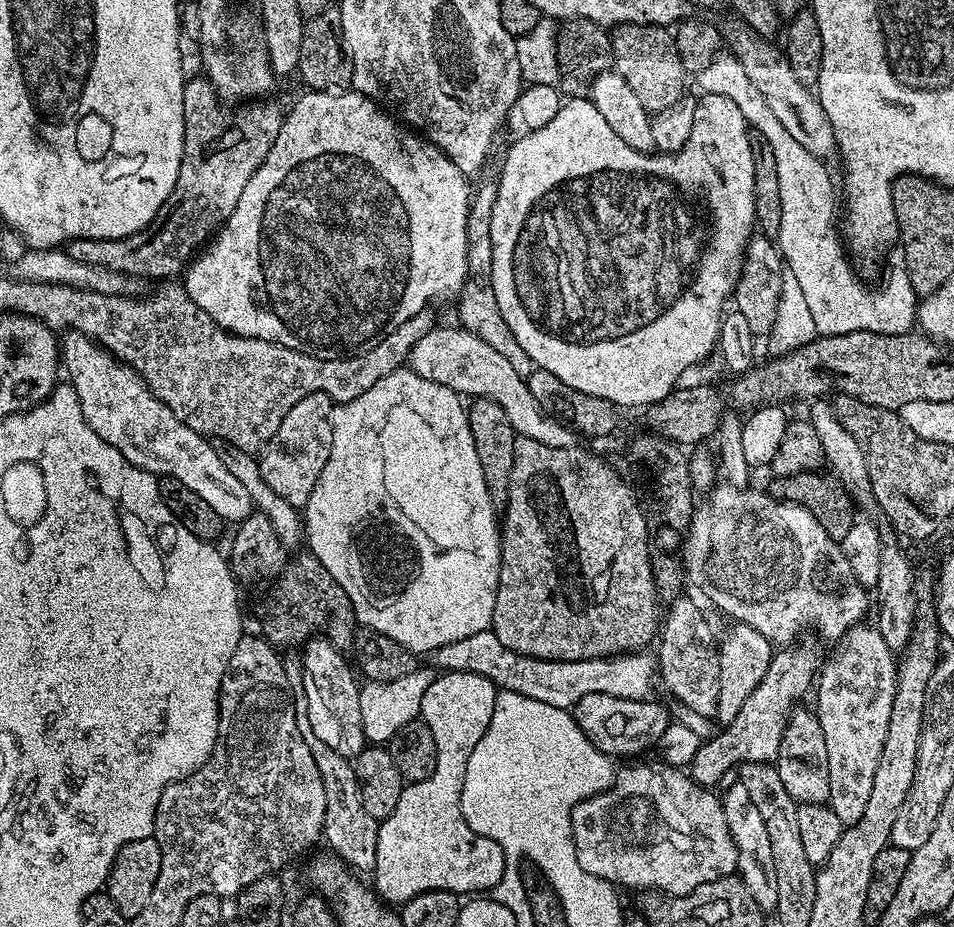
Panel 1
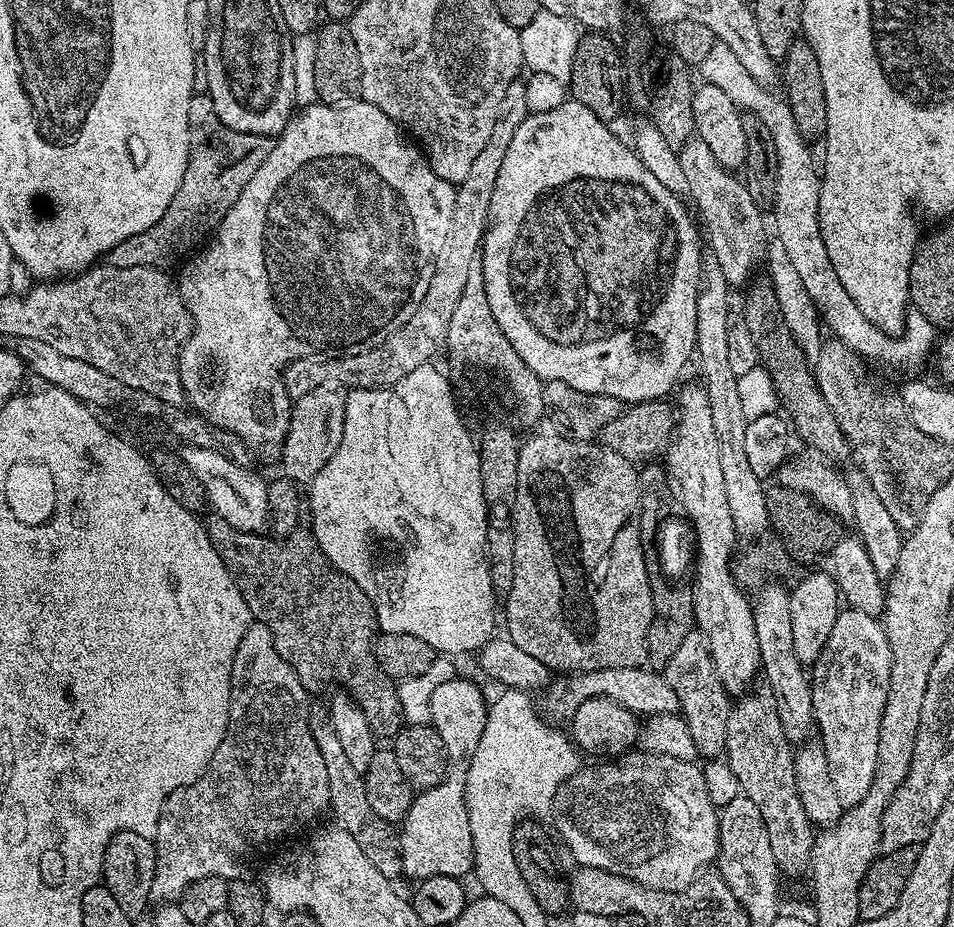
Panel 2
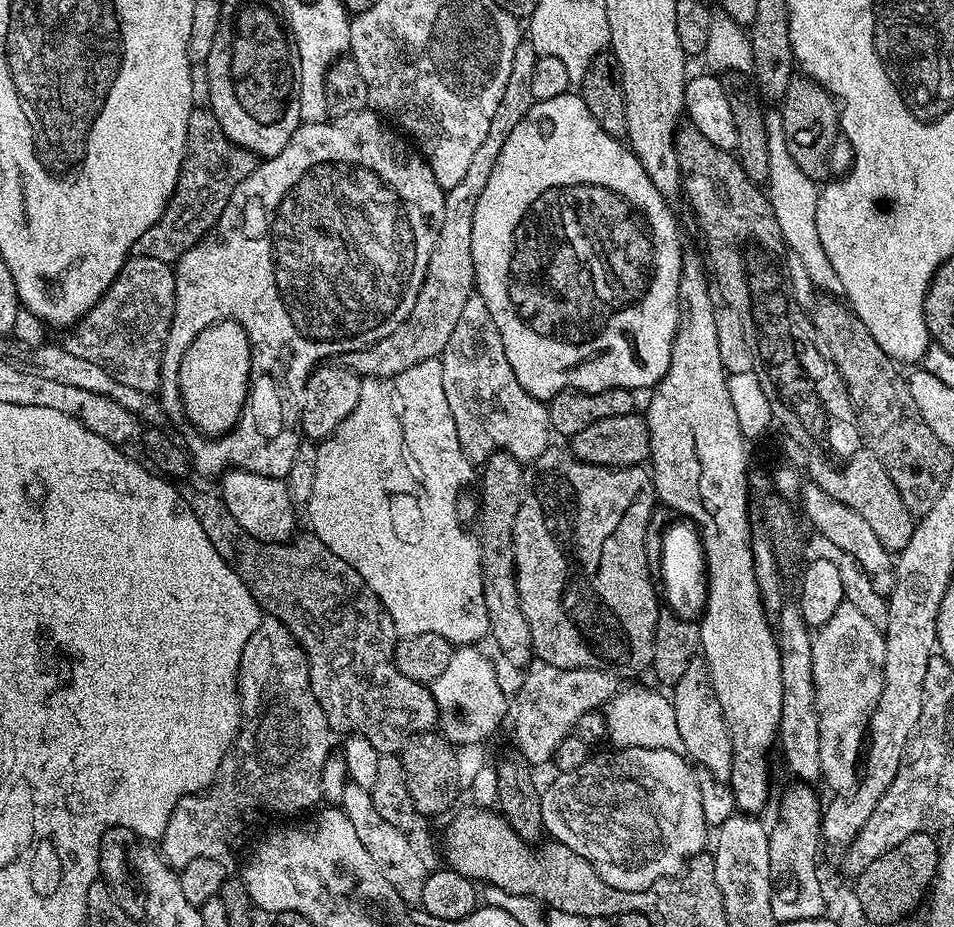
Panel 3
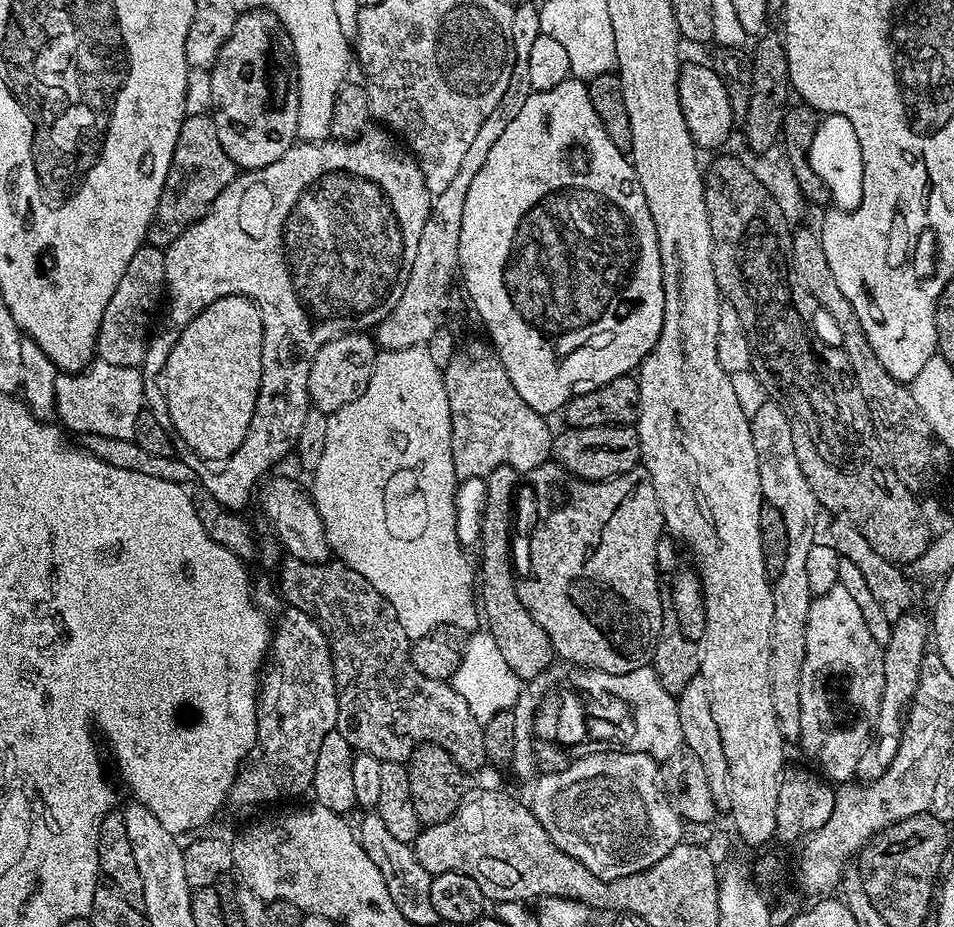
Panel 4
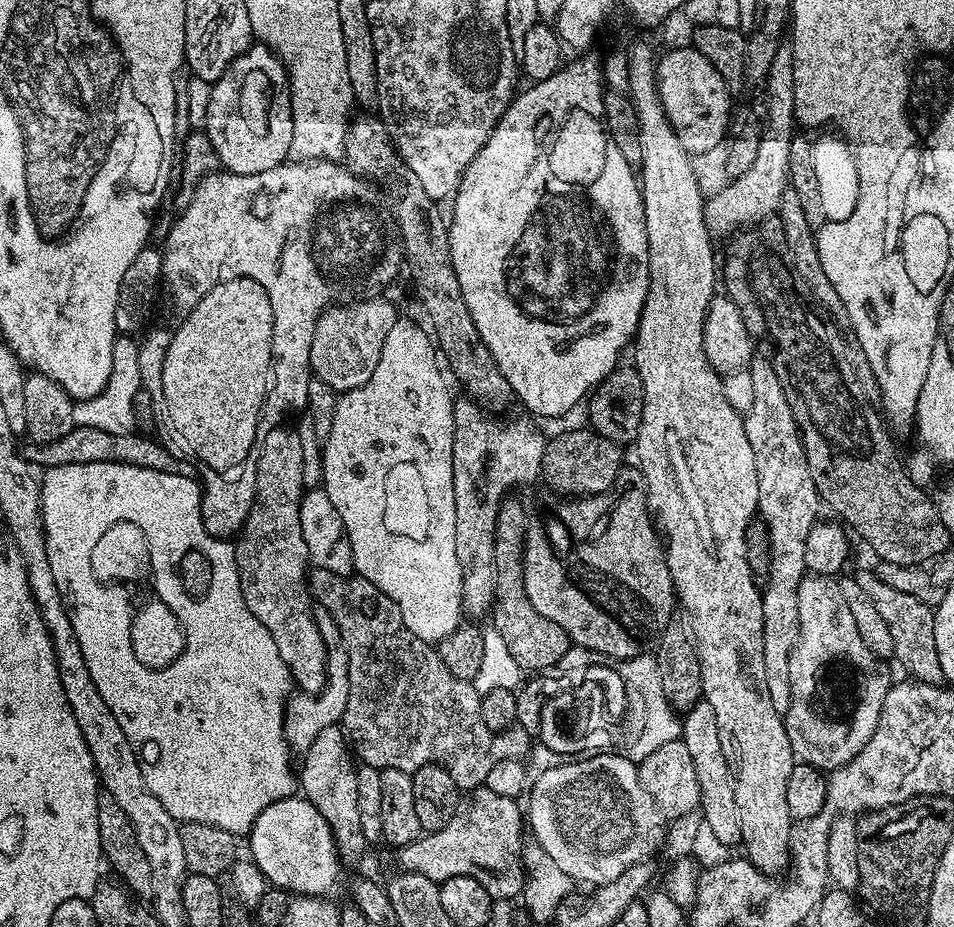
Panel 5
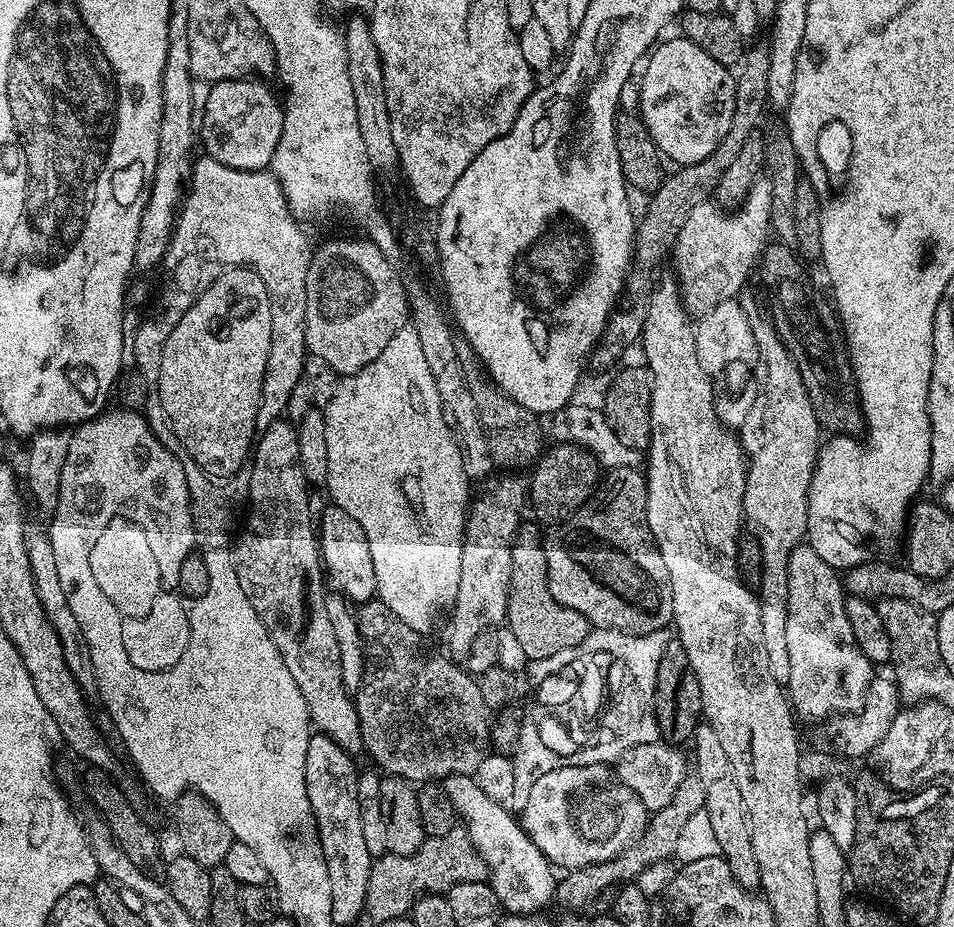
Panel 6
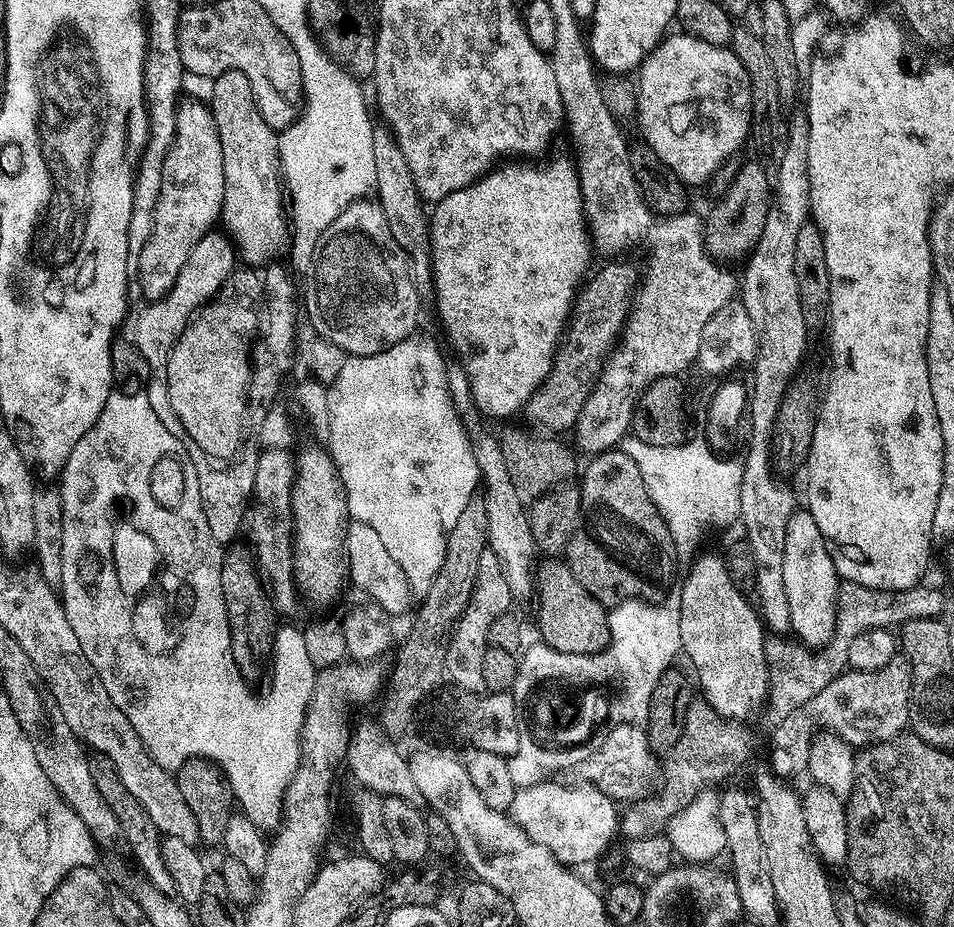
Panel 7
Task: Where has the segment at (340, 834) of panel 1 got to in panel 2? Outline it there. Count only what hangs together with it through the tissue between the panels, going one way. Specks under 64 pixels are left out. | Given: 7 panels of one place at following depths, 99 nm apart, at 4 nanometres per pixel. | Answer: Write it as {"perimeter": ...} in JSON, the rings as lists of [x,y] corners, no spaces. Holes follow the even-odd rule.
{"perimeter":[[[317,727],[315,733],[318,750],[322,750],[322,762],[326,762],[326,778],[330,782],[328,808],[336,815],[335,823],[339,827],[345,828],[354,837],[354,842],[358,842],[362,854],[366,854],[366,858],[370,858],[370,862],[374,862],[376,869],[385,878],[395,881],[396,875],[399,877],[402,872],[397,829],[382,818],[378,818],[378,814],[374,814],[370,801],[366,799],[363,775],[358,770],[354,770],[354,765],[347,760],[346,754],[342,751],[342,742],[338,742],[331,727]]]}

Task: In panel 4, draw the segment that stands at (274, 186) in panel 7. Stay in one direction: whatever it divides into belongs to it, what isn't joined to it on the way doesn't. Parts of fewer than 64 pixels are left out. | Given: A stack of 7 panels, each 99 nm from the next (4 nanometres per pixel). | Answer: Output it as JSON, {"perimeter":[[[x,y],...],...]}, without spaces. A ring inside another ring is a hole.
{"perimeter":[[[263,8],[244,10],[237,15],[236,25],[220,47],[211,69],[210,86],[214,90],[212,99],[215,112],[214,119],[218,126],[218,142],[222,142],[222,150],[230,154],[237,169],[255,170],[265,168],[286,150],[297,143],[298,137],[298,70],[296,69],[296,51],[292,49],[290,34],[282,26],[282,22],[274,13]]]}

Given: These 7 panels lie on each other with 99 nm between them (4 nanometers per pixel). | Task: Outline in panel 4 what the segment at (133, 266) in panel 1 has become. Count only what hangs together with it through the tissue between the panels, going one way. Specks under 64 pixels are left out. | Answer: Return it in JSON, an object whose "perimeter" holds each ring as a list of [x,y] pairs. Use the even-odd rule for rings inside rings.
{"perimeter":[[[211,115],[185,116],[182,130],[178,130],[178,142],[174,146],[174,158],[170,158],[170,170],[162,186],[160,205],[148,227],[147,243],[153,248],[166,250],[194,222],[198,222],[210,210],[210,206],[234,182],[238,175],[235,162],[222,150],[218,142],[218,126]]]}

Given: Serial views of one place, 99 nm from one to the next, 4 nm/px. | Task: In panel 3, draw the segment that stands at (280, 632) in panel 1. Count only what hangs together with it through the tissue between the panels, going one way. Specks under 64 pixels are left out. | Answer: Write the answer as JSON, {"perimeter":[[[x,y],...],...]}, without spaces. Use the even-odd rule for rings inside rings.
{"perimeter":[[[185,487],[182,495],[190,510],[194,510],[202,530],[206,530],[206,538],[210,538],[214,550],[218,550],[218,554],[222,554],[222,558],[236,571],[238,578],[246,582],[246,590],[250,590],[254,602],[258,602],[261,613],[278,616],[299,642],[300,649],[308,659],[312,693],[314,698],[318,698],[318,706],[322,706],[326,722],[332,729],[340,734],[365,736],[374,750],[381,754],[396,754],[414,734],[431,732],[437,727],[438,705],[431,687],[396,671],[396,663],[392,661],[393,641],[384,640],[384,636],[397,635],[396,624],[386,606],[382,606],[380,599],[364,583],[362,574],[358,574],[354,566],[342,562],[338,554],[334,554],[317,536],[311,534],[293,535],[290,542],[283,544],[267,544],[246,534],[246,530],[234,522],[234,514],[226,510],[224,500],[215,491]]]}

